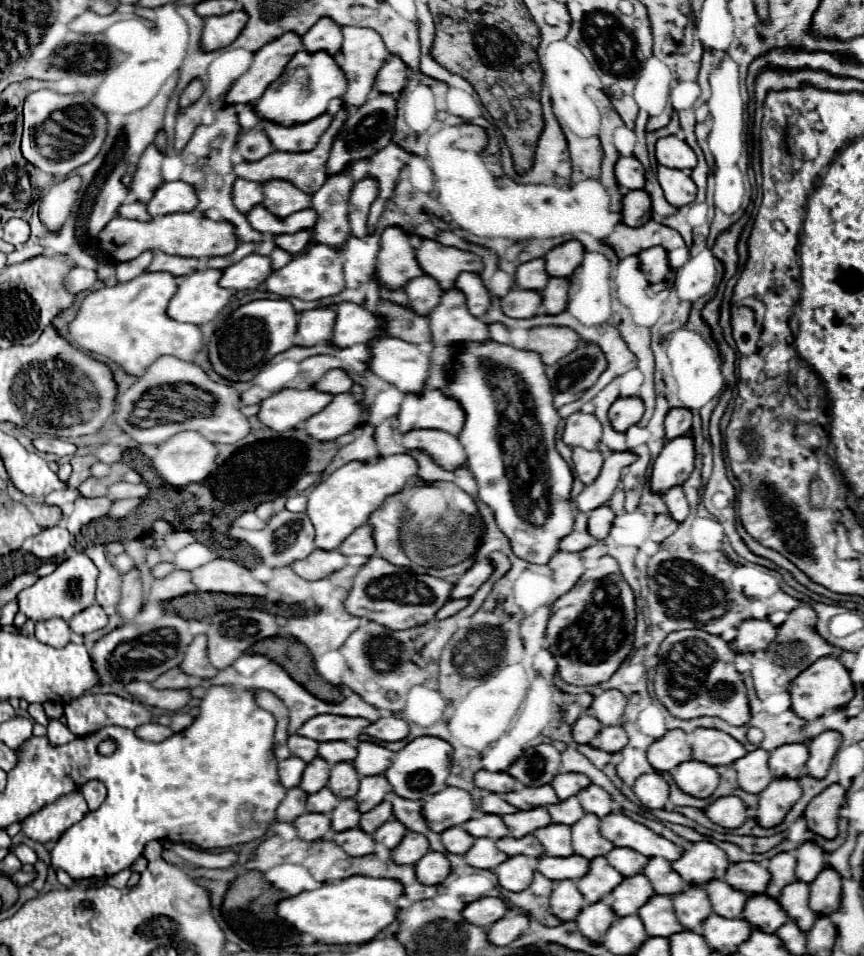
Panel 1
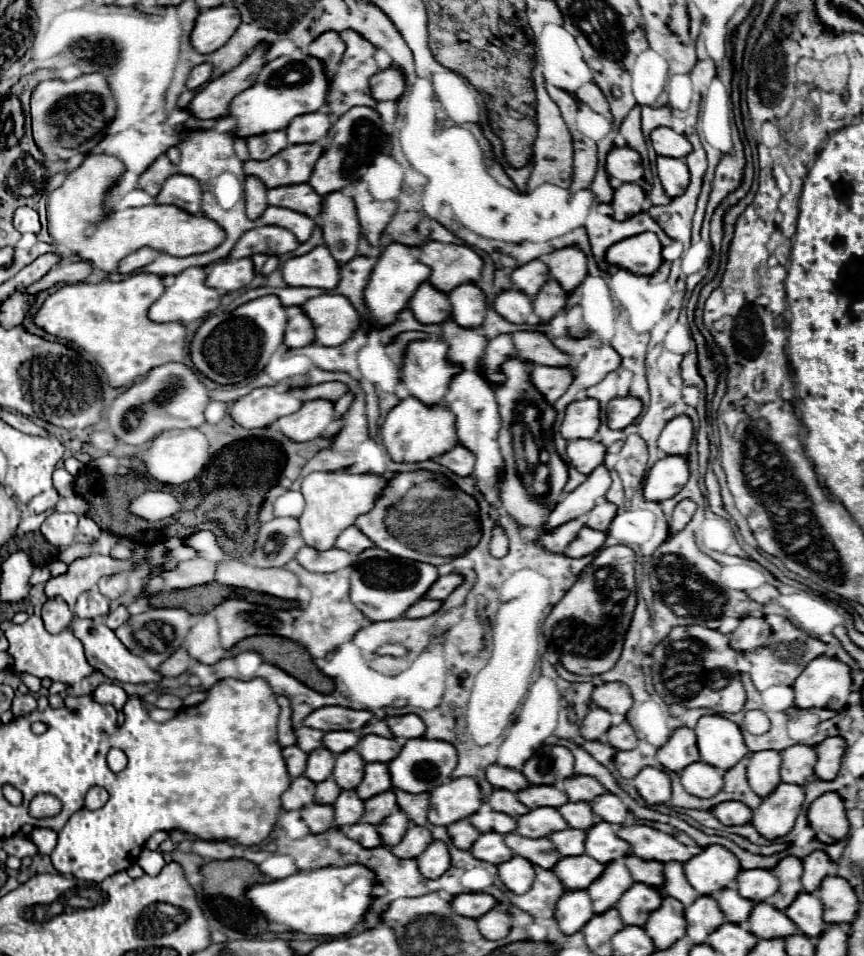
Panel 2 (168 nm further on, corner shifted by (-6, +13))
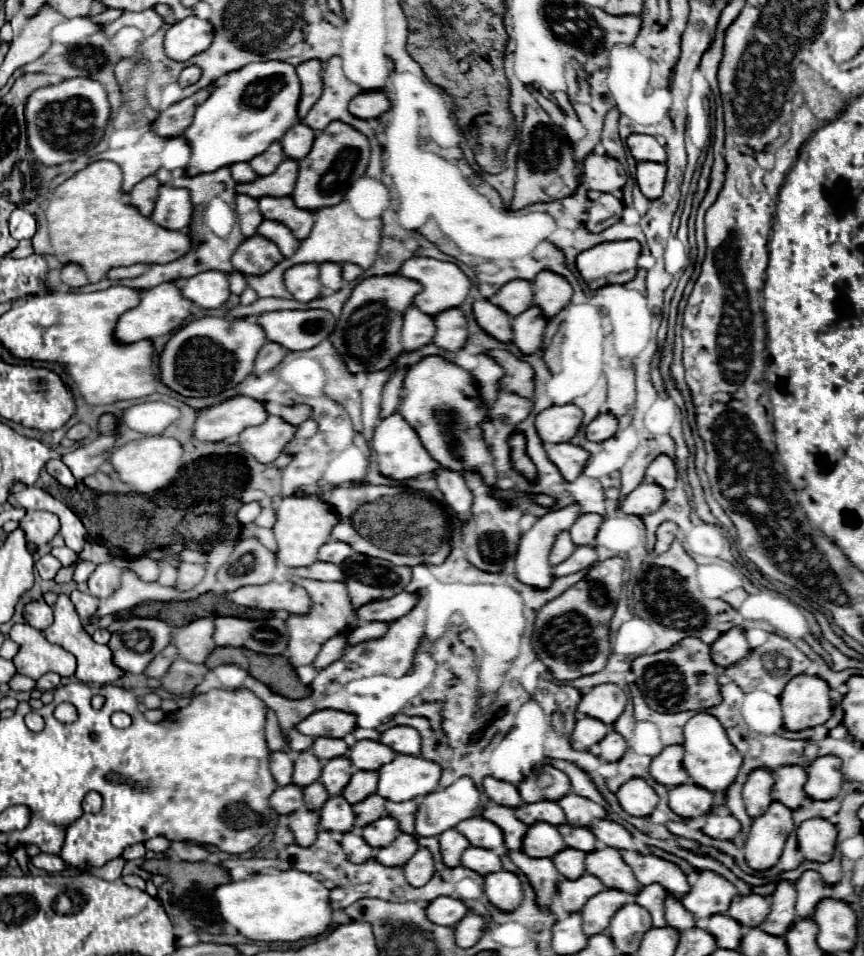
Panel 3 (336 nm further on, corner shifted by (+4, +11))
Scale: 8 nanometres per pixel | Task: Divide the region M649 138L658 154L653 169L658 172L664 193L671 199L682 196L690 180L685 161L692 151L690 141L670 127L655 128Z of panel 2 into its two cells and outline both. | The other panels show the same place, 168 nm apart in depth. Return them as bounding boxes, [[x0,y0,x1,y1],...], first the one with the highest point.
[[649,127,692,159],[653,155,690,199]]

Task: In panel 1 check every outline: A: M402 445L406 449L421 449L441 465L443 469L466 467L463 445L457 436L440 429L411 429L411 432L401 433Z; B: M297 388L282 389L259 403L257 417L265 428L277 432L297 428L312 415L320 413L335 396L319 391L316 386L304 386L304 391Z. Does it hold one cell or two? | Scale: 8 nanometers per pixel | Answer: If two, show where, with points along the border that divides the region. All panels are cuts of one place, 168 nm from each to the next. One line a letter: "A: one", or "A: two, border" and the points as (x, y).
A: one
B: one

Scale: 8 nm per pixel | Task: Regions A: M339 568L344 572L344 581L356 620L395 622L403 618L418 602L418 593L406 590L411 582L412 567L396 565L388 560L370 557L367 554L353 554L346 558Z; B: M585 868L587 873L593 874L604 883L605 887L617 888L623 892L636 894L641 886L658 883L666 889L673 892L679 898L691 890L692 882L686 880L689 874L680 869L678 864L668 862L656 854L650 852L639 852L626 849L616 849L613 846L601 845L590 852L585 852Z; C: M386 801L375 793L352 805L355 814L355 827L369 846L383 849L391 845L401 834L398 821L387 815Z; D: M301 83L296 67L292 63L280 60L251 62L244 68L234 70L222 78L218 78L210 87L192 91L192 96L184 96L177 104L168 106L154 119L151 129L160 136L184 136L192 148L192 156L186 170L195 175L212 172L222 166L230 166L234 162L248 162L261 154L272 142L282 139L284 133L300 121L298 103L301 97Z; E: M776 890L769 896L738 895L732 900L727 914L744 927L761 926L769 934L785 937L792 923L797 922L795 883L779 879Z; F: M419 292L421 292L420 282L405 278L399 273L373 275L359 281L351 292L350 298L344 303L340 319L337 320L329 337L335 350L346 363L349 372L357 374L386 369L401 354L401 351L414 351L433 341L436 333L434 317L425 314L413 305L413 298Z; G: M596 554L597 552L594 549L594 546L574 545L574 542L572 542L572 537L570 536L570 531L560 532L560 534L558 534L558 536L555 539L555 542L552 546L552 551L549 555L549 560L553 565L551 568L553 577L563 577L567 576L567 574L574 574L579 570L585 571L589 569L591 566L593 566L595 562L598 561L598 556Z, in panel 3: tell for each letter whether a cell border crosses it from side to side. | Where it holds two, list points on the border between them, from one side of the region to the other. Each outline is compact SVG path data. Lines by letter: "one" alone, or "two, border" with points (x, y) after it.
A: two, border (405, 589), (391, 597), (370, 601), (355, 611)
B: two, border (619, 849), (619, 855), (641, 885)
C: two, border (387, 815), (379, 817), (359, 829)
D: two, border (206, 89), (210, 92), (195, 110), (192, 120), (183, 134)
E: two, border (768, 896), (770, 907), (761, 920), (760, 925)
F: two, border (412, 305), (402, 315), (400, 341), (403, 350)
G: two, border (575, 545), (567, 557), (553, 565)

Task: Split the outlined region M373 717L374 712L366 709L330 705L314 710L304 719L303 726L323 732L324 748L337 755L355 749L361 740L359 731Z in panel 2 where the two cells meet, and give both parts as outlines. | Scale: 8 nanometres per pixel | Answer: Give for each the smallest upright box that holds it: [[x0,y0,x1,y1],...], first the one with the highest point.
[[303,705,374,733],[323,731,360,755]]

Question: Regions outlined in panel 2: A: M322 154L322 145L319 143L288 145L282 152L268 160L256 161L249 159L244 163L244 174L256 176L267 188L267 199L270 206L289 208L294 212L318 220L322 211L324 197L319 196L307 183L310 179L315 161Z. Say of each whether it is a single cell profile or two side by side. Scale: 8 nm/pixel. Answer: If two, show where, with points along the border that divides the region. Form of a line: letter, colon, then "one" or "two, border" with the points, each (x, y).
A: two, border (306, 183), (294, 183), (291, 185), (269, 187), (267, 189)

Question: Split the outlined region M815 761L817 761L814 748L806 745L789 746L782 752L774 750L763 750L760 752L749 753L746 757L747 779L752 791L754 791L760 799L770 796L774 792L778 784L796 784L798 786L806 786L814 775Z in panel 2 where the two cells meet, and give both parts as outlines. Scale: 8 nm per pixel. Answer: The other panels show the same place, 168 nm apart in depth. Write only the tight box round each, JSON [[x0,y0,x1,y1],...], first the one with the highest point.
[[780,745,815,786],[746,750,782,799]]

